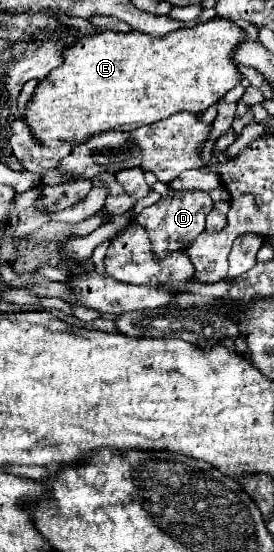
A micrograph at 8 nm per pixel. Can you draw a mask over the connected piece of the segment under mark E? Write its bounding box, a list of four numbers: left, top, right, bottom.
[23,18,245,148]

